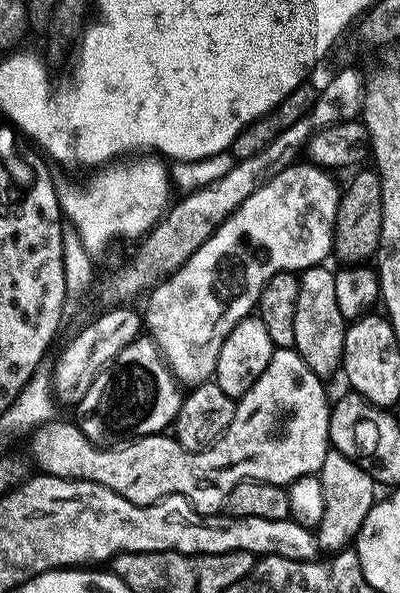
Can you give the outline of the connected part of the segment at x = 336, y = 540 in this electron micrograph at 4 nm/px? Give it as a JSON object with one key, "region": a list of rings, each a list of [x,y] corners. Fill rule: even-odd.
{"region":[[[329,450],[326,462],[322,462],[318,473],[320,480],[320,496],[324,499],[324,509],[320,512],[320,528],[318,527],[318,544],[321,549],[329,548],[335,554],[347,549],[355,541],[362,530],[362,522],[366,522],[366,514],[370,514],[372,505],[378,499],[378,485],[375,480],[362,470],[346,454]]]}

